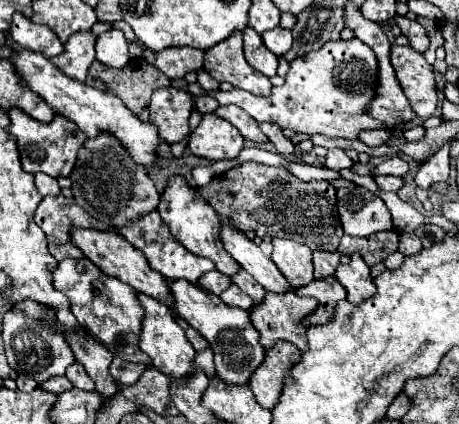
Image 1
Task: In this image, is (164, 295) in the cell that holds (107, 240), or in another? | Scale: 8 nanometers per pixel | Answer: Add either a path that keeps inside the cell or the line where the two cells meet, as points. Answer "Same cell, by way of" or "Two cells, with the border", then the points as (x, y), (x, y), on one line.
Same cell, by way of (146, 282)

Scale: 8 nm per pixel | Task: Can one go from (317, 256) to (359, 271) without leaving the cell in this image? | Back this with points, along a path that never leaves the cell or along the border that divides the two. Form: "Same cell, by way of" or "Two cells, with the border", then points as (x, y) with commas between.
Two cells, with the border (335, 276), (336, 269), (341, 264), (349, 263), (349, 256)

